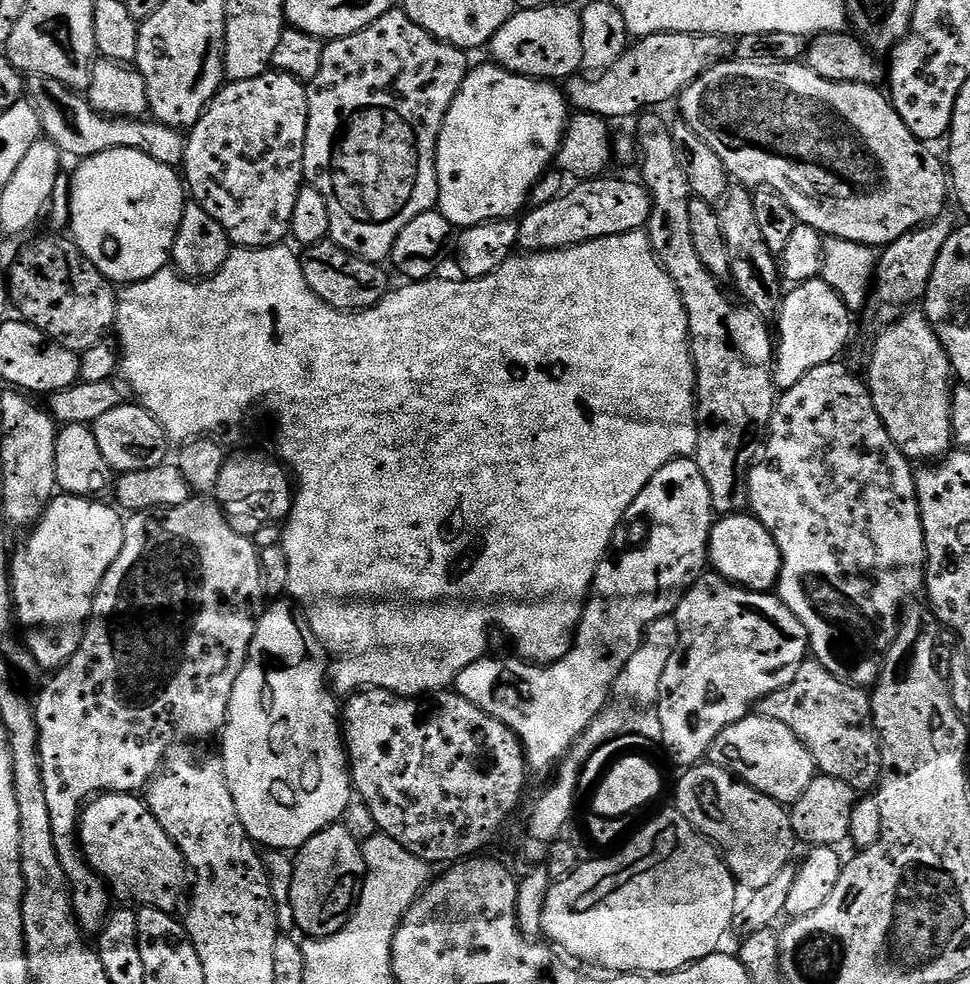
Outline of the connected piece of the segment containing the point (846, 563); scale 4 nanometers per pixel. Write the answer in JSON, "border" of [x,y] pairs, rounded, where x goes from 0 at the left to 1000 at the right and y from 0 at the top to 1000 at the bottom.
{"border":[[[861,365],[847,372],[839,372],[839,376],[835,376],[831,384],[827,384],[827,388],[811,395],[801,405],[796,428],[792,431],[792,441],[788,448],[786,462],[771,481],[771,511],[774,523],[784,528],[786,535],[794,539],[798,551],[802,551],[802,559],[806,567],[802,605],[805,612],[821,625],[823,632],[831,636],[836,666],[847,677],[852,677],[852,681],[856,681],[860,689],[878,695],[882,699],[895,701],[902,696],[907,682],[911,679],[910,670],[904,668],[915,662],[920,650],[924,647],[926,627],[933,613],[943,607],[940,606],[943,602],[954,601],[953,540],[951,539],[951,522],[944,505],[944,480],[941,473],[918,445],[901,413],[899,399],[895,397],[894,389],[888,383],[886,386],[872,371],[866,369],[865,365]]]}

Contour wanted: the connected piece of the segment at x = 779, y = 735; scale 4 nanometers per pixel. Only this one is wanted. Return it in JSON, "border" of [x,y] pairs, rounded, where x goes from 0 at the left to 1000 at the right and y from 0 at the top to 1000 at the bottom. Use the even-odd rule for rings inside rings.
{"border":[[[773,726],[757,734],[757,738],[748,738],[748,742],[736,750],[728,772],[809,819],[827,811],[827,803],[831,803],[843,787],[835,762],[827,758],[819,742],[814,742],[814,738],[806,738],[806,734],[798,734],[798,730],[782,726]]]}

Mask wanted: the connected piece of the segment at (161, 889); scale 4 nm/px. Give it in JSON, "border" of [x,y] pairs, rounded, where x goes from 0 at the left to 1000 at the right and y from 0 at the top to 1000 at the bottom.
{"border":[[[113,805],[98,810],[84,824],[80,853],[92,882],[111,899],[114,910],[121,916],[137,915],[140,921],[180,928],[186,914],[189,911],[191,914],[190,886],[192,887],[192,879],[190,870],[186,866],[185,860],[175,852],[175,848],[171,848],[171,843],[167,843],[163,831],[159,831],[152,816],[143,808]]]}

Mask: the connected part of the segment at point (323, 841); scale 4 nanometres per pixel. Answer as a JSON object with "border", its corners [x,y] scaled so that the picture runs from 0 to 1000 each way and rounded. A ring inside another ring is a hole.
{"border":[[[351,835],[339,837],[321,850],[303,870],[303,892],[299,896],[301,937],[318,953],[348,949],[348,945],[361,937],[363,925],[371,916],[371,907],[375,902],[379,881],[372,855],[367,855],[362,843],[353,838]]]}

